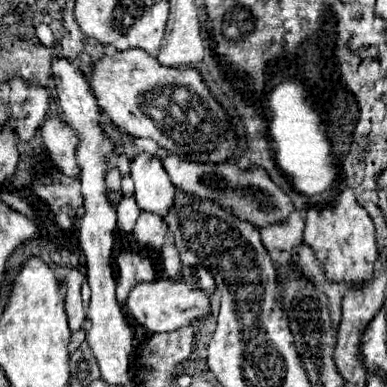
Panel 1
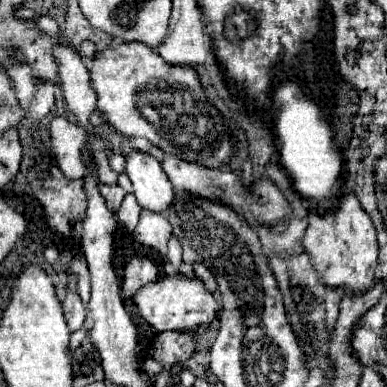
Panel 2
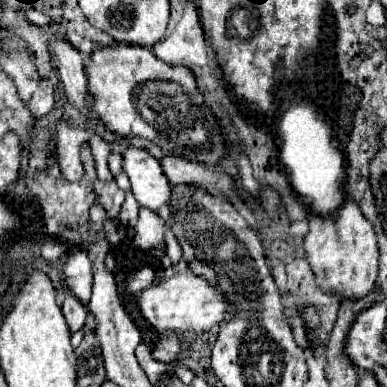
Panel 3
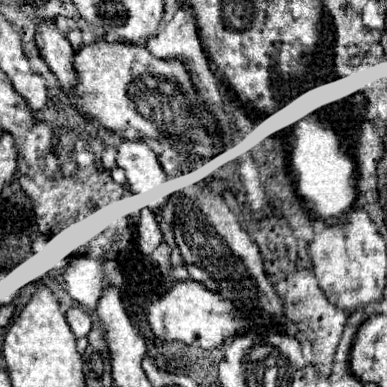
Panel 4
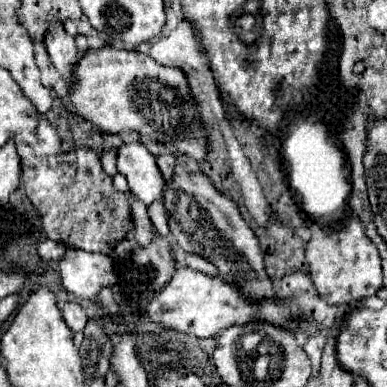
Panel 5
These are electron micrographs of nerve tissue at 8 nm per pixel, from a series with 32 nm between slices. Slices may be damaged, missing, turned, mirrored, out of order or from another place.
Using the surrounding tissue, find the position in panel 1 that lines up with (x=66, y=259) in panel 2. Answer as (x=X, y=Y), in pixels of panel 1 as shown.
(x=69, y=259)

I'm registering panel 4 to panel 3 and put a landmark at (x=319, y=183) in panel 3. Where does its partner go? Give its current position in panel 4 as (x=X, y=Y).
(x=328, y=187)

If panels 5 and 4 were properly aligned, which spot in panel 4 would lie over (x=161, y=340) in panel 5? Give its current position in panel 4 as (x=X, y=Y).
(x=167, y=352)

